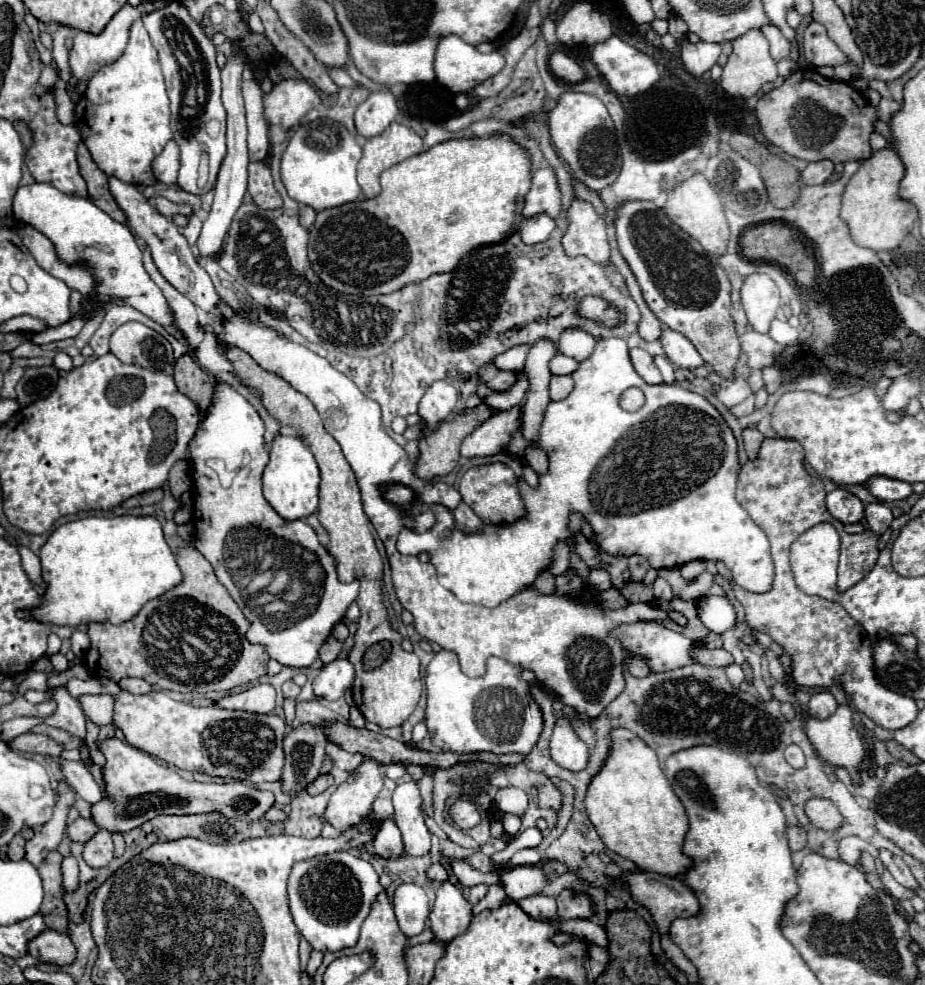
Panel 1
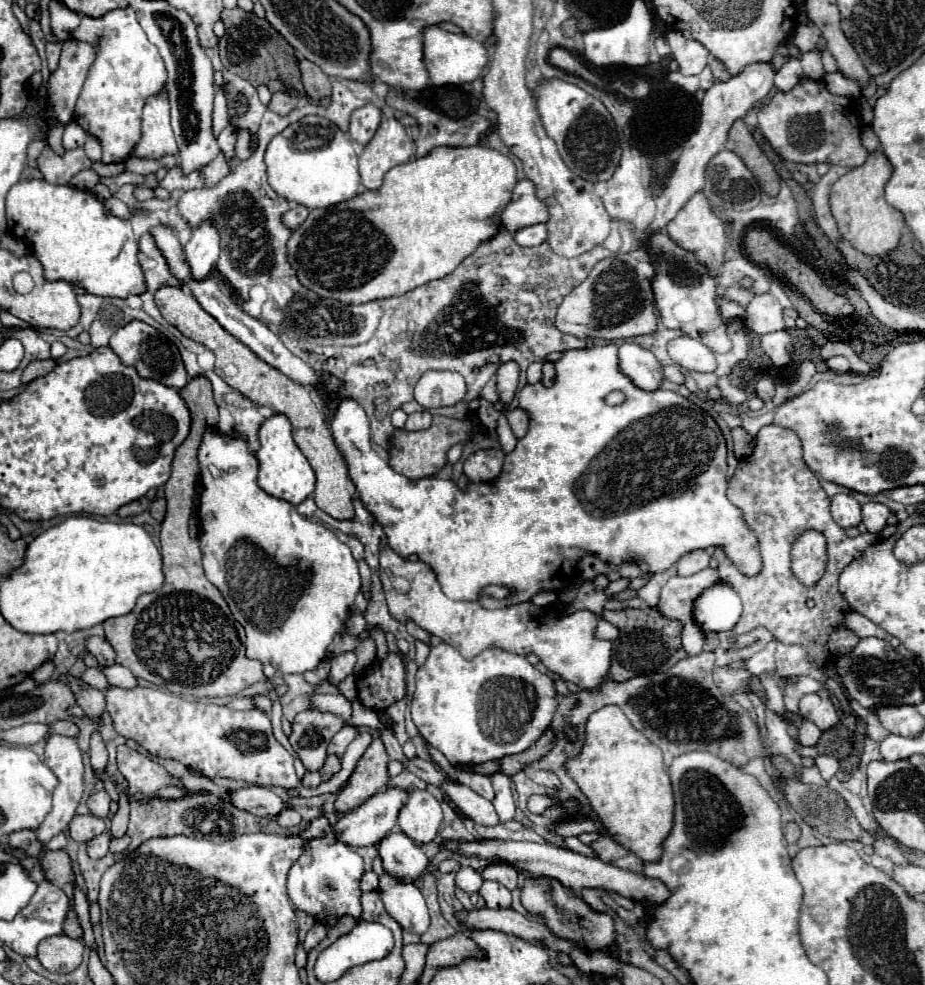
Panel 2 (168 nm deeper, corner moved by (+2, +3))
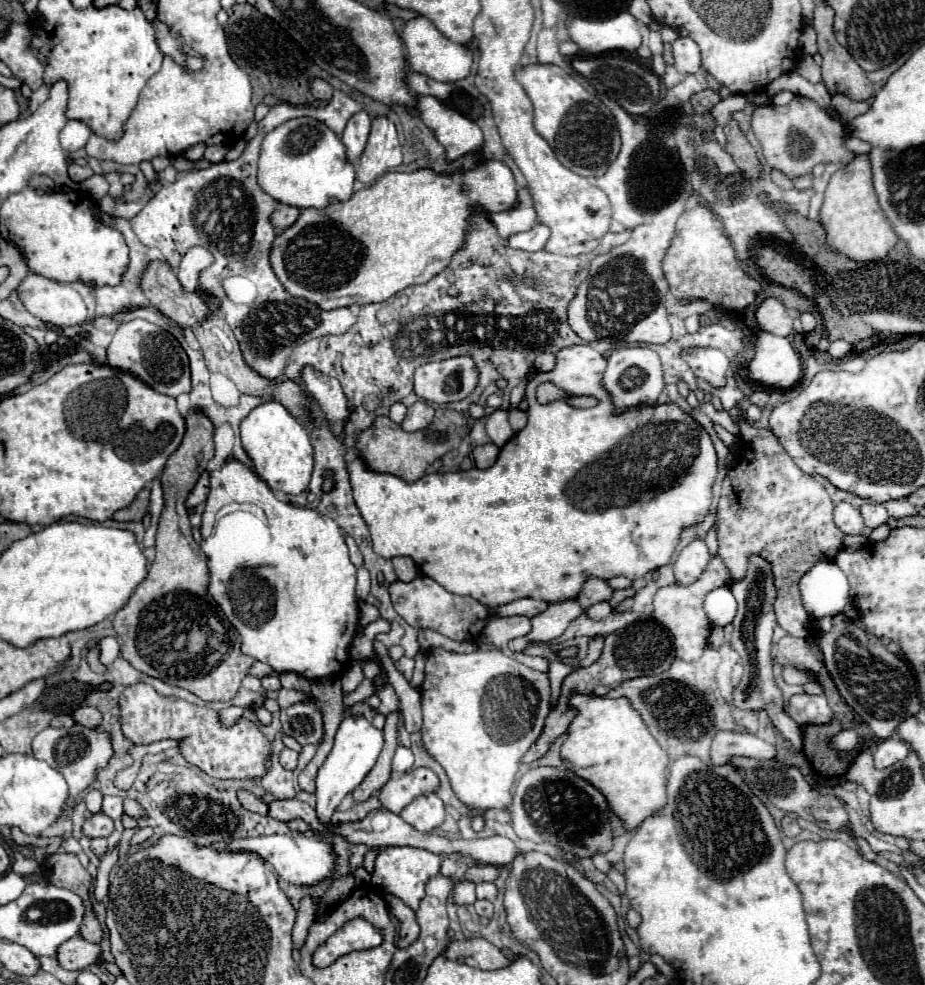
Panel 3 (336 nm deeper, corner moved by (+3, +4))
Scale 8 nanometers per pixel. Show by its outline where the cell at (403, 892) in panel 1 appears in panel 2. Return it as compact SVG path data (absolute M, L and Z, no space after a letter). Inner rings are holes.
M395 875L379 877L379 893L387 913L409 933L423 935L429 927L429 911L419 887Z

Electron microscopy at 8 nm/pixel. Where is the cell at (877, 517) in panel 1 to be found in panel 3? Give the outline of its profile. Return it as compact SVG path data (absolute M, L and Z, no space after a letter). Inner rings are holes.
M864 504L864 506L860 506L860 512L862 512L864 524L868 528L878 528L880 524L886 524L886 520L888 520L888 512L882 504Z

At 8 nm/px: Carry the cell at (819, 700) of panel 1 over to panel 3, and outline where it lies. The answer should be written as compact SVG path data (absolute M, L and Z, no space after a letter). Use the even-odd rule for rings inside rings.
M794 694L788 700L788 716L800 724L826 724L832 720L832 710L824 694L810 696L810 694Z

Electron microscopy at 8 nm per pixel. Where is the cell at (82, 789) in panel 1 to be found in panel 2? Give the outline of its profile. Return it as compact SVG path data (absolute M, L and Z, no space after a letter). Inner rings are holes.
M97 791L93 795L89 795L89 799L85 801L85 805L89 807L89 811L97 817L107 817L109 815L109 795L105 791Z

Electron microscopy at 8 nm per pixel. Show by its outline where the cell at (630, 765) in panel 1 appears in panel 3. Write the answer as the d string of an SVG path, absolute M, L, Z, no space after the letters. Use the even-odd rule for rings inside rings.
M570 694L568 704L578 710L578 716L568 726L568 736L560 750L562 764L594 784L606 796L610 810L624 820L626 830L634 830L666 804L668 754L652 738L628 698Z

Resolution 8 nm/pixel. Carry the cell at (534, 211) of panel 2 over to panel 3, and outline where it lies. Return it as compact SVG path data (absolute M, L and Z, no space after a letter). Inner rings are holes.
M525 188L518 190L518 205L510 210L510 212L500 212L500 214L490 214L488 218L492 220L492 224L496 226L498 234L502 238L510 238L512 234L518 232L526 232L532 226L538 224L538 216L534 210L534 204L529 191Z

